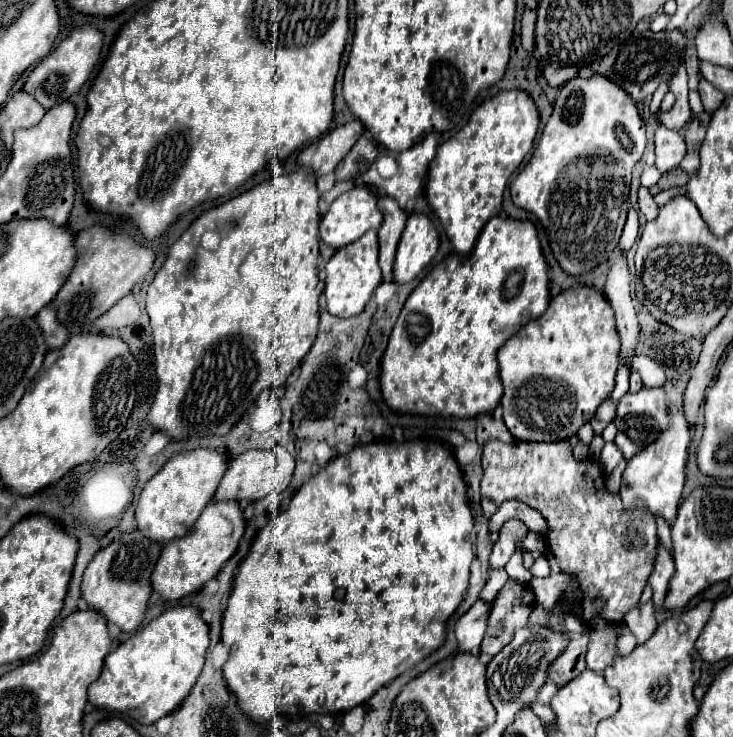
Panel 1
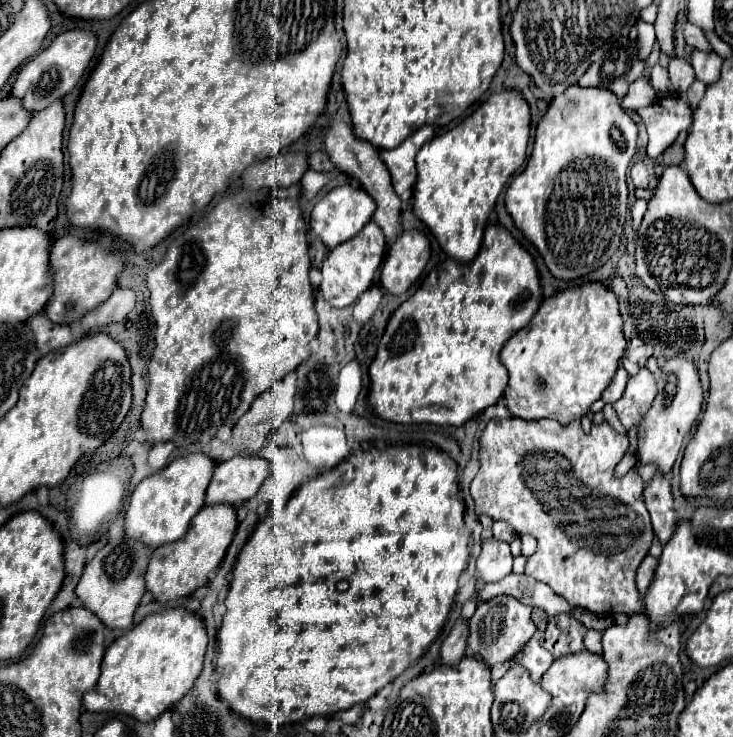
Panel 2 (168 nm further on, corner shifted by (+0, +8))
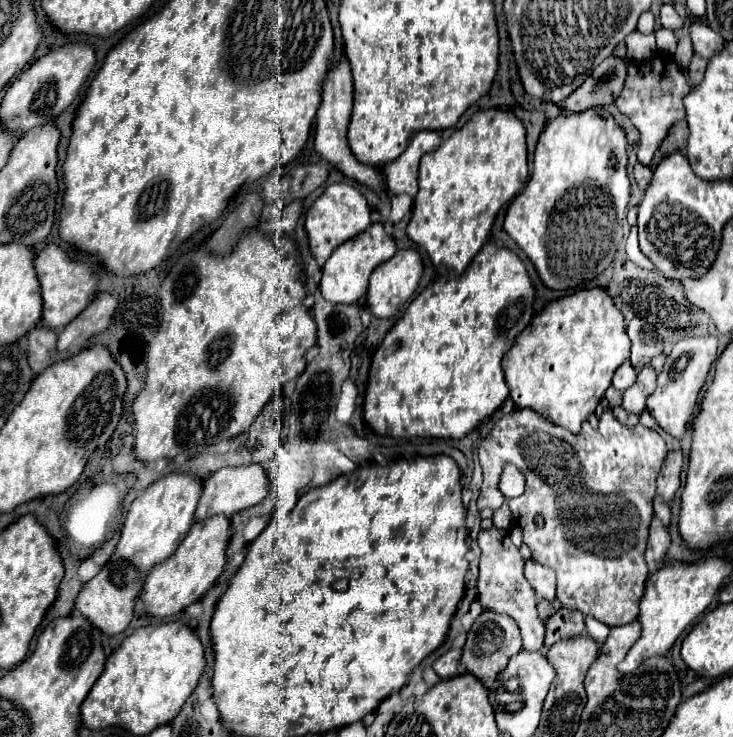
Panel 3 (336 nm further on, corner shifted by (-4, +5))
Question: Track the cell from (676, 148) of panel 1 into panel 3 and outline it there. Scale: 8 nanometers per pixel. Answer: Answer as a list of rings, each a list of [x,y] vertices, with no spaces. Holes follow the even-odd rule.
[[[657,52],[649,62],[643,64],[629,64],[629,76],[625,82],[625,88],[621,96],[615,100],[619,110],[631,118],[631,122],[639,128],[641,132],[641,142],[639,142],[639,152],[637,158],[641,164],[649,166],[653,160],[653,154],[669,134],[671,126],[679,120],[685,118],[685,108],[683,108],[683,96],[689,92],[689,82],[683,70],[673,62],[669,54]]]

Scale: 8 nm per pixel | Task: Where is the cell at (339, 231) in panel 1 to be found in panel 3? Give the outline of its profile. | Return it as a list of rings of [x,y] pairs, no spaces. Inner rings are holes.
[[[331,184],[315,200],[315,204],[309,208],[309,212],[305,216],[305,230],[309,236],[309,248],[311,248],[313,256],[323,264],[339,244],[355,238],[357,234],[367,230],[369,224],[371,224],[371,208],[369,208],[365,196],[349,184]]]

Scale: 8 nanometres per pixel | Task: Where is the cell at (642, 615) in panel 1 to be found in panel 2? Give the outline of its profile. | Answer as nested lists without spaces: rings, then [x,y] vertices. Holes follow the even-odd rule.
[[[647,555],[647,557],[641,561],[641,565],[639,565],[639,569],[637,569],[637,589],[639,589],[641,595],[647,591],[647,585],[649,585],[651,579],[653,579],[653,573],[655,573],[657,563],[659,563],[659,561],[657,561],[655,557],[651,557],[651,555]]]

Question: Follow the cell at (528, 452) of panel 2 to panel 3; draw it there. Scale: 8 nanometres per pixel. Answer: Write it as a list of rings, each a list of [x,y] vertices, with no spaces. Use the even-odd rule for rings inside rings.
[[[525,408],[499,418],[487,438],[479,444],[477,454],[483,468],[483,486],[477,500],[479,510],[497,510],[501,504],[509,506],[515,522],[523,530],[523,542],[533,552],[533,562],[555,570],[557,600],[561,606],[581,610],[607,626],[633,622],[639,616],[639,600],[649,574],[643,554],[647,548],[647,528],[651,516],[655,516],[655,480],[667,456],[663,438],[641,424],[631,428],[623,426],[615,420],[611,410],[601,414],[597,428],[591,428],[589,422],[585,422],[579,434],[571,434]],[[505,464],[515,464],[525,476],[525,492],[517,498],[505,498],[499,490],[499,478]]]

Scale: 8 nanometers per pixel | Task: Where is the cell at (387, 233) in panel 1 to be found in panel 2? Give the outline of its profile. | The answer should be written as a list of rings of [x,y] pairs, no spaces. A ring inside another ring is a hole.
[[[341,119],[329,121],[329,127],[323,133],[323,151],[329,155],[329,159],[333,161],[333,165],[339,171],[357,179],[361,183],[361,187],[371,195],[371,199],[377,205],[377,209],[373,213],[373,221],[383,229],[383,233],[387,237],[387,245],[391,245],[395,241],[395,237],[401,233],[401,199],[393,191],[391,177],[389,177],[387,167],[383,165],[383,161],[379,157],[379,151],[371,143],[355,139],[353,129]]]

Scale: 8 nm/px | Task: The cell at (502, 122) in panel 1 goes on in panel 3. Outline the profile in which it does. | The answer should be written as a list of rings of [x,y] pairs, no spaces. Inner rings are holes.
[[[489,108],[475,112],[469,122],[459,128],[449,140],[445,140],[435,152],[427,152],[419,168],[419,192],[411,210],[411,220],[407,224],[407,236],[417,242],[431,258],[433,266],[451,278],[457,278],[465,272],[467,264],[485,244],[493,220],[501,206],[519,194],[527,182],[527,144],[525,144],[525,126],[511,112],[501,108]]]

